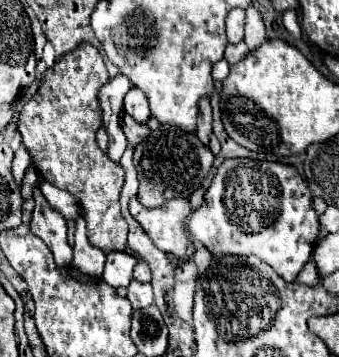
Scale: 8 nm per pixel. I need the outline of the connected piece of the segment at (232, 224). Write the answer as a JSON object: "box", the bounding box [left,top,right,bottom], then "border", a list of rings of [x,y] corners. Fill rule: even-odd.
{"box":[188,159,320,281],"border":[[[224,159],[204,195],[204,205],[190,213],[188,231],[192,239],[200,241],[212,255],[256,255],[270,263],[284,281],[294,281],[318,241],[320,221],[312,209],[312,195],[294,167],[270,161]]]}

